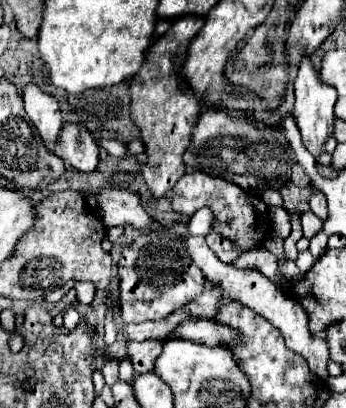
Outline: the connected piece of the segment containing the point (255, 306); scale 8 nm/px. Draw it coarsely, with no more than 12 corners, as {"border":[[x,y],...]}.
{"border":[[205,237],[183,241],[205,279],[263,315],[327,379],[329,347],[263,273],[217,259]]}

